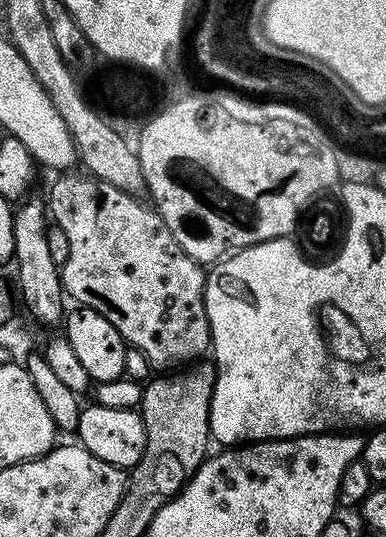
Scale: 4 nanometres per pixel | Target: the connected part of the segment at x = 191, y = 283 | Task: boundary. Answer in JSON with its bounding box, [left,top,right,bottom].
[49,175,212,367]

